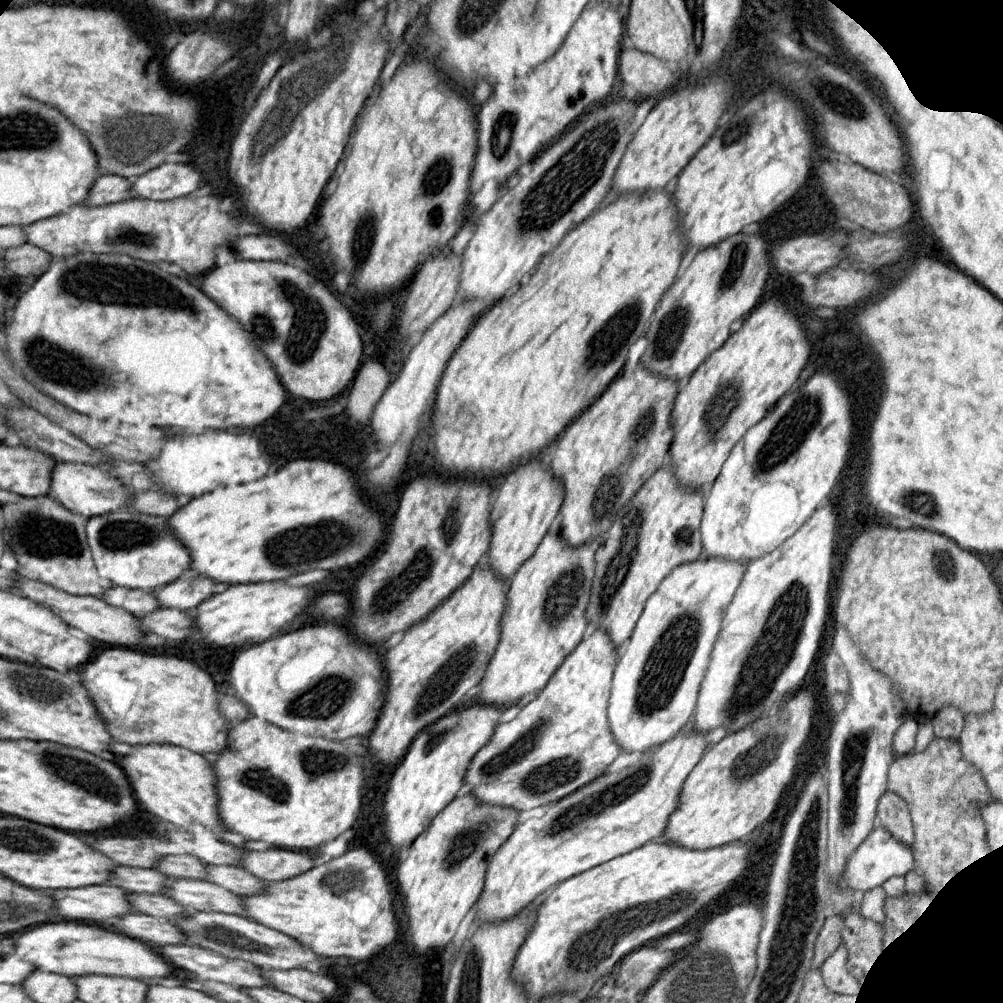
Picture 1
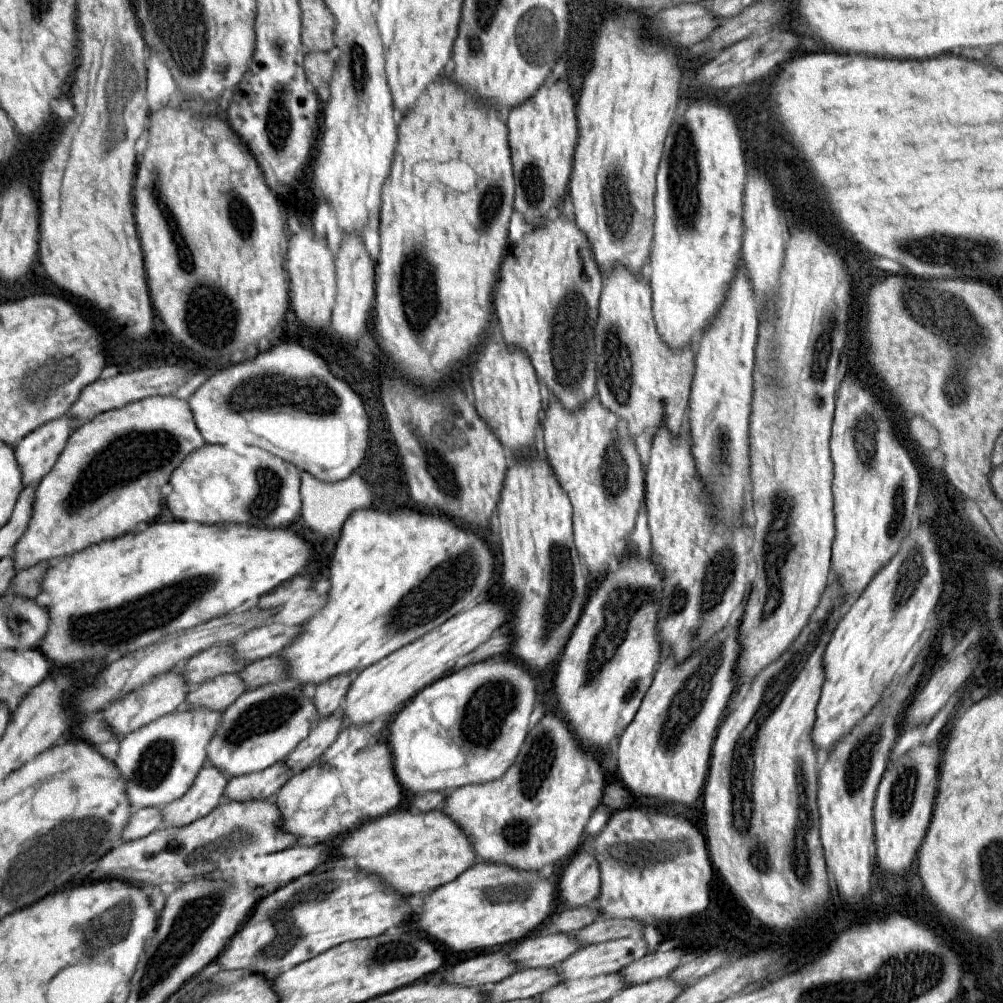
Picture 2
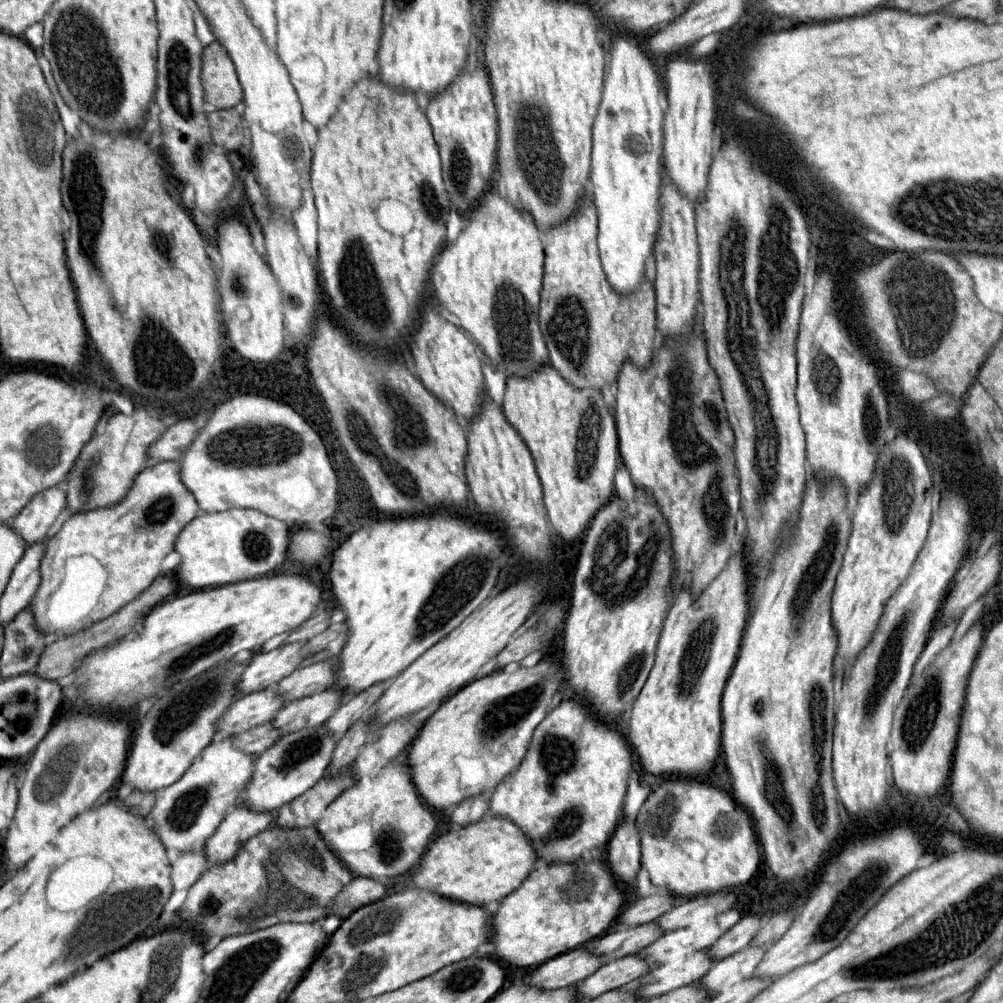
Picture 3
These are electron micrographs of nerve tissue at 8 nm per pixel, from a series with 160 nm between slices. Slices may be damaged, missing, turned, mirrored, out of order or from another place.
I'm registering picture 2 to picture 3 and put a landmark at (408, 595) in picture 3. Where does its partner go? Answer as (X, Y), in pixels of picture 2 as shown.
(417, 560)

